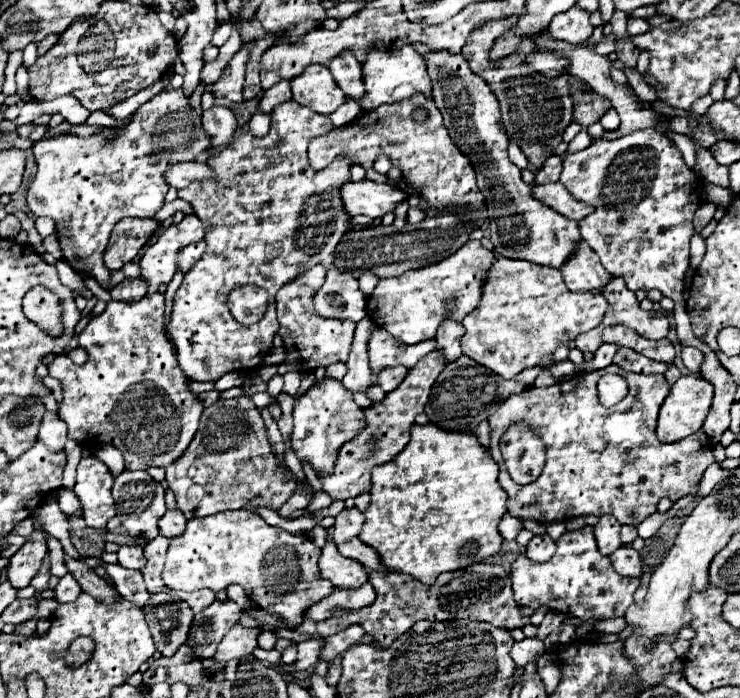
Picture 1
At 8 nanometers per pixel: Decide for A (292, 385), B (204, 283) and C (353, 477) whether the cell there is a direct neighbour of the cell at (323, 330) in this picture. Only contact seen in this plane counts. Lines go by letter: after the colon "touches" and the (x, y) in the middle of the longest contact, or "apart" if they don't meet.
A: touches (293, 371)
B: touches (300, 274)
C: apart

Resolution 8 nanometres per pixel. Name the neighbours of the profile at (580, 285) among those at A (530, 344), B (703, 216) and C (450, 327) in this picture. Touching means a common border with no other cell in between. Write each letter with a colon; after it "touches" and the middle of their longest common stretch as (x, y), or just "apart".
A: touches (575, 291)
B: apart
C: apart

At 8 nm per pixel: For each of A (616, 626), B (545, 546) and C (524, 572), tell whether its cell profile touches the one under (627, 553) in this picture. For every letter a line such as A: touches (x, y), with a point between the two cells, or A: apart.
A: apart
B: apart
C: touches (620, 573)

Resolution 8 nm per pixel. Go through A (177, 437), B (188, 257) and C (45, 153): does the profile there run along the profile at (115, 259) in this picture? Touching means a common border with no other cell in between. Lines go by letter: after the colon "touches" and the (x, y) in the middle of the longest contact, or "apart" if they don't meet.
A: touches (143, 249)
B: apart
C: touches (110, 235)

